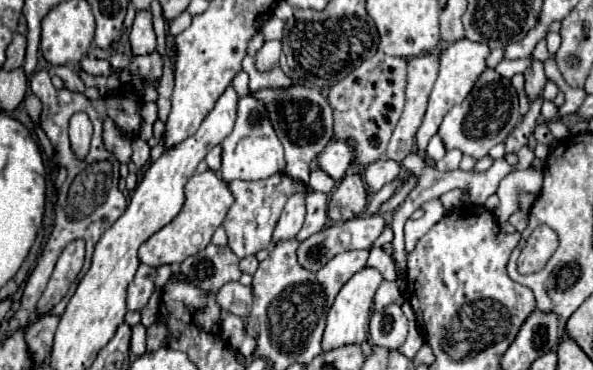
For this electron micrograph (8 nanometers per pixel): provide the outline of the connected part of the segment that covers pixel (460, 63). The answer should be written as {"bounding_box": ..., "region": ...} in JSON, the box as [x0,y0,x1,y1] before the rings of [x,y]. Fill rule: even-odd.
{"bounding_box":[415,39,489,155],"region":[[[461,39],[457,43],[451,43],[445,51],[441,51],[441,55],[439,55],[439,75],[437,75],[437,81],[435,81],[433,91],[429,95],[429,105],[427,105],[427,113],[423,117],[423,123],[421,123],[421,127],[419,127],[417,135],[415,135],[415,139],[417,139],[415,143],[417,143],[417,149],[419,149],[421,155],[425,153],[429,139],[437,133],[445,113],[453,105],[461,103],[469,95],[469,91],[473,89],[473,85],[479,79],[479,75],[487,69],[487,65],[485,65],[487,55],[489,55],[489,47],[487,45],[473,43],[469,39]]]}

